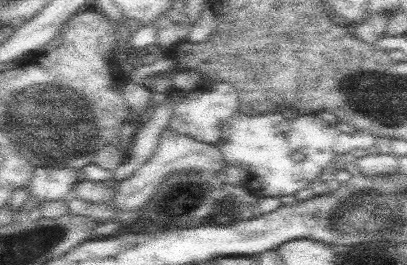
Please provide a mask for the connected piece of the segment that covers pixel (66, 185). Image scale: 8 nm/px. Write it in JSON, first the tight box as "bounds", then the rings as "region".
{"bounds":[29,166,81,204],"region":[[[41,166],[36,168],[29,188],[42,204],[68,198],[81,179],[81,171],[75,168]]]}

